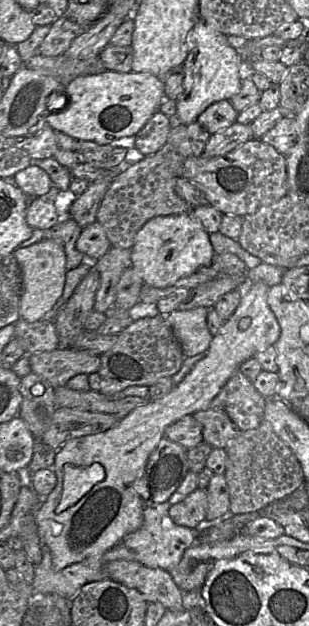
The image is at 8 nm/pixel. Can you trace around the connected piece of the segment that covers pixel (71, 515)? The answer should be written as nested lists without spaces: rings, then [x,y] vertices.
[[[263,282],[253,283],[252,287],[242,295],[233,315],[224,322],[219,332],[213,337],[205,357],[198,361],[168,394],[160,399],[150,400],[146,404],[137,406],[125,417],[119,419],[110,429],[69,440],[57,450],[52,466],[57,483],[48,496],[43,498],[35,516],[41,548],[42,543],[49,548],[54,570],[60,571],[74,563],[102,556],[127,535],[141,527],[145,502],[136,492],[133,484],[143,478],[147,460],[164,438],[166,428],[185,416],[191,416],[198,411],[207,409],[211,401],[244,362],[267,347],[274,346],[279,339],[280,326],[268,305],[268,291],[269,287]]]

